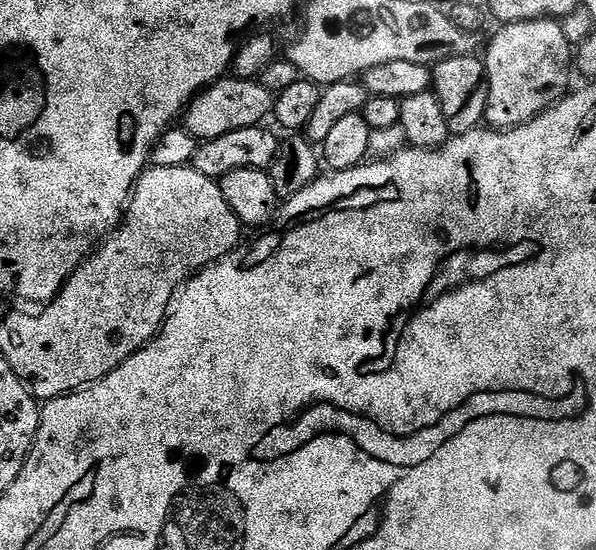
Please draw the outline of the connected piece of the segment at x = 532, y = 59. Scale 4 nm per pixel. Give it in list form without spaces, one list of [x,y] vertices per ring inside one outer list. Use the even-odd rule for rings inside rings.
[[[553,18],[506,23],[499,30],[488,52],[482,55],[488,75],[486,119],[496,129],[521,127],[569,94],[568,82],[574,76],[574,47],[568,43],[562,23]]]

